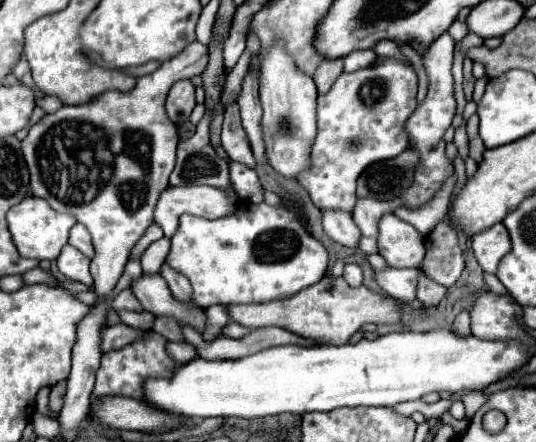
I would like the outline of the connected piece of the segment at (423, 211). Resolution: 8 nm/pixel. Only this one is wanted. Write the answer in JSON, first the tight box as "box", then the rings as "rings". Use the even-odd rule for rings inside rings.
{"box":[394,172,458,236],"rings":[[[454,172],[450,178],[444,180],[440,190],[426,204],[418,206],[418,208],[398,208],[394,214],[398,218],[406,220],[408,224],[412,224],[416,230],[420,230],[426,236],[438,222],[442,222],[446,218],[456,180],[458,180],[458,174]]]}

